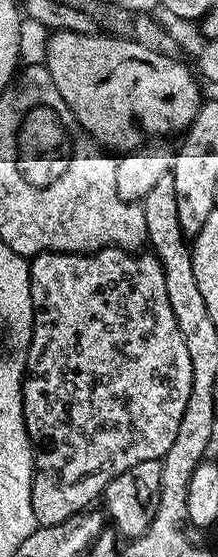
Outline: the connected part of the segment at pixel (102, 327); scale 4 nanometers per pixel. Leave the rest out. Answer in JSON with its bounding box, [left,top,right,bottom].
[22,249,192,526]

